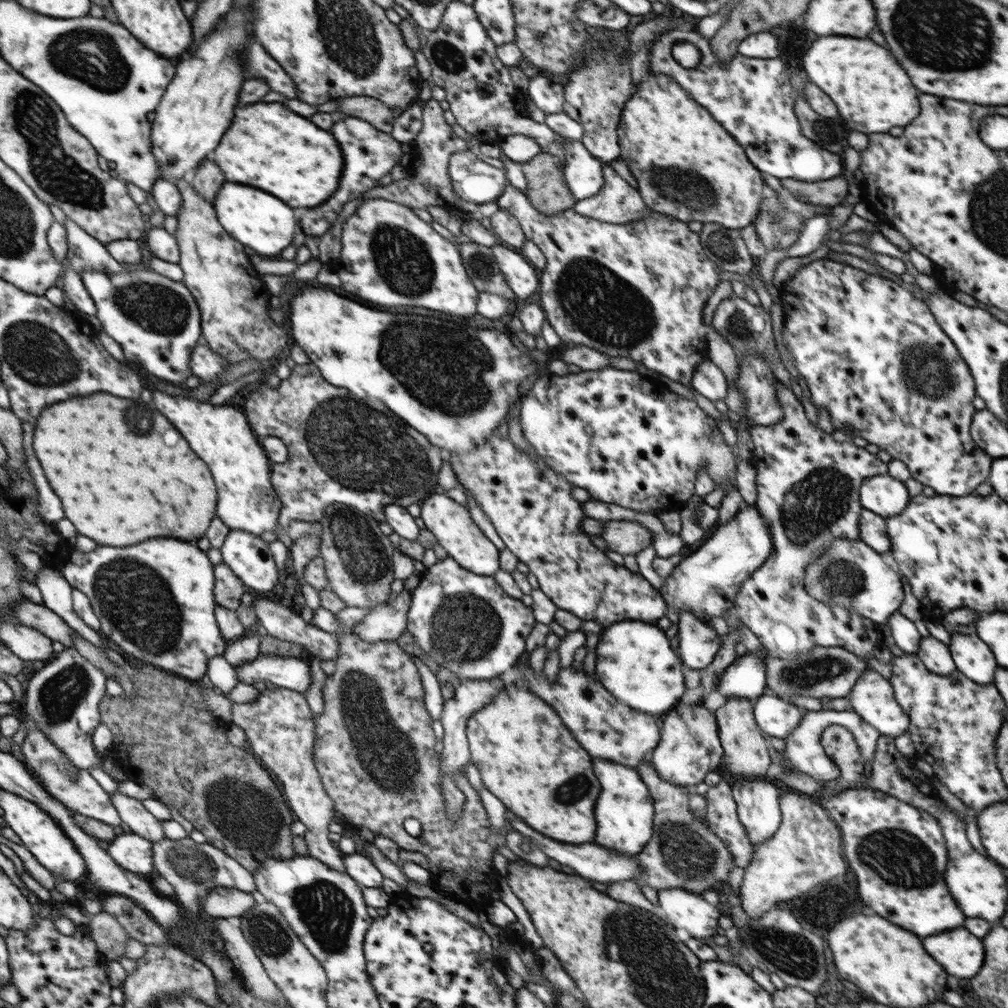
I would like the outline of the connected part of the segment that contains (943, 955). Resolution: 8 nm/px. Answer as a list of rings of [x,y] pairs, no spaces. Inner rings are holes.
[[[966,928],[948,930],[944,934],[922,940],[924,948],[948,974],[956,978],[972,978],[984,964],[982,940],[972,936]]]

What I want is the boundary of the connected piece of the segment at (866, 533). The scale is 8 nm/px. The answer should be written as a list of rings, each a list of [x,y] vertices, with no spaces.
[[[862,509],[859,518],[861,540],[876,552],[884,554],[891,550],[886,519],[871,510]]]

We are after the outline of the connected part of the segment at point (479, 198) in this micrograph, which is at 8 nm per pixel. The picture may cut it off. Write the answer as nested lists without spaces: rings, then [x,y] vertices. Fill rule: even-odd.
[[[470,149],[452,154],[448,172],[454,192],[466,202],[496,203],[509,185],[504,170],[482,161]]]

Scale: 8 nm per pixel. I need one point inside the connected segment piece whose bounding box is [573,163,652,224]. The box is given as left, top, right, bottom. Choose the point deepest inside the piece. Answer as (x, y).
(617, 202)

